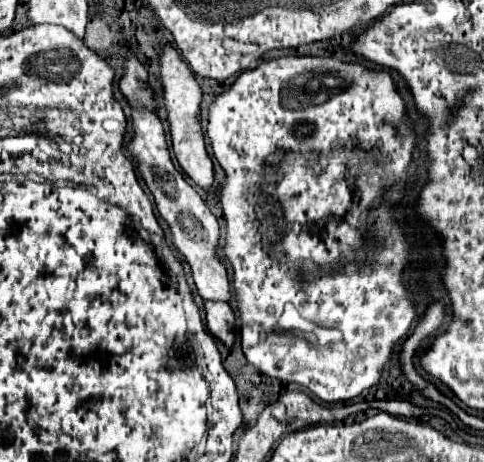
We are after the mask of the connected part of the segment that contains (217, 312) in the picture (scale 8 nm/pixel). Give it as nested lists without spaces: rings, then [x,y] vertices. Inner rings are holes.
[[[204,300],[204,312],[206,312],[206,326],[208,330],[220,338],[226,346],[232,346],[234,342],[234,312],[226,302],[220,300]]]

